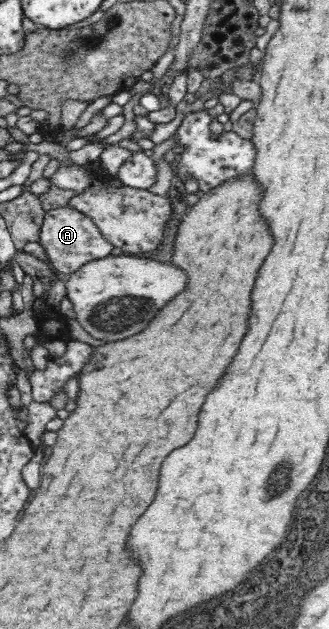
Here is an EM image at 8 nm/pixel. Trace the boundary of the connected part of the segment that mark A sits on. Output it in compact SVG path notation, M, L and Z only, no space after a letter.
M69 205L45 212L39 242L55 270L63 275L78 271L89 261L109 256L114 248L108 240L103 238L102 232L90 216Z

